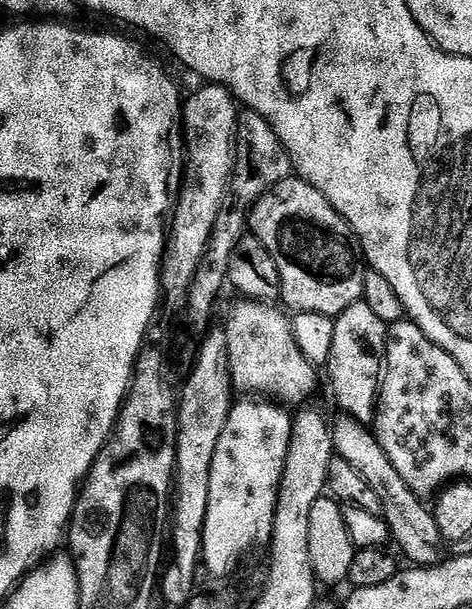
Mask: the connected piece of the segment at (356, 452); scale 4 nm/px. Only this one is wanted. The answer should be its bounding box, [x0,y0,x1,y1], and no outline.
[332,416,444,566]

